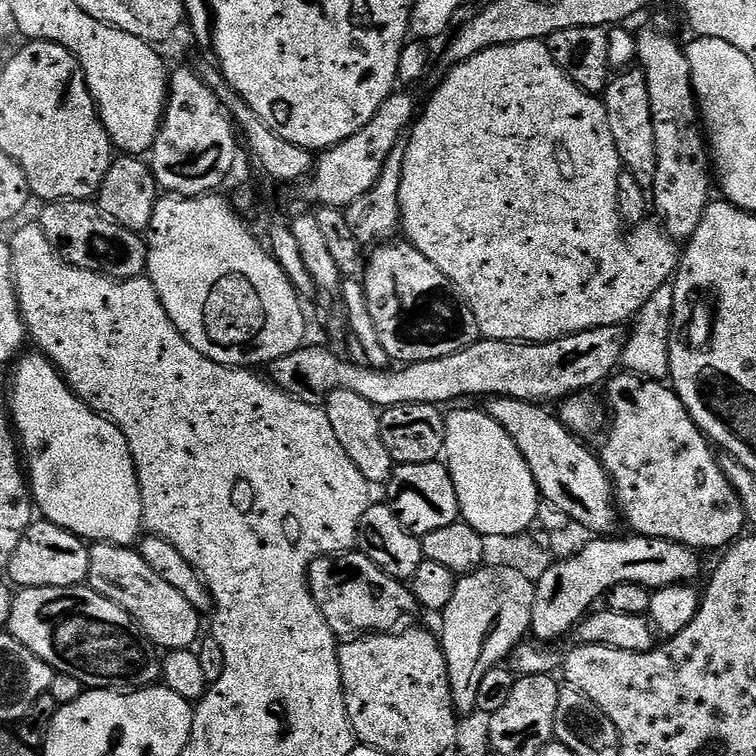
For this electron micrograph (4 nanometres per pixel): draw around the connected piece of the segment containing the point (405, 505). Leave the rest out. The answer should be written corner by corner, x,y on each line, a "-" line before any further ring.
431,460
425,464
396,464
392,470
392,479
386,485
387,503
394,510
396,517
413,534
423,538
430,530
450,526
460,520
458,494
454,482
448,473
448,465

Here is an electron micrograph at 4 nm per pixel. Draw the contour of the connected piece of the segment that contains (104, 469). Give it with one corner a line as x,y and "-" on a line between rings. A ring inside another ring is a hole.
24,354
17,359
14,371
10,376
10,415
12,426
18,437
18,447
26,457
26,475
28,486
32,494
33,505
38,509
39,515
45,520
49,520
54,526
62,526
67,532
74,533
85,542
99,542
102,544
123,544
127,545
128,540
128,507
133,507
134,498
140,495
140,483
136,477
136,467
134,458
130,454
130,446
122,434
122,430
117,424
113,424
106,416
101,416
88,404
83,404
72,392
72,387
67,380
57,372
52,361
43,354
28,356

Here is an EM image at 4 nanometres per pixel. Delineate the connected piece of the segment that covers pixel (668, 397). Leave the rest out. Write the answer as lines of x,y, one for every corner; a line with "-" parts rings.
633,374
620,375
613,375
606,384
610,427
603,437
604,449
599,449
598,455
612,479
614,499
623,523
625,520
635,535
673,540
675,544
684,544
693,550
724,550
735,544
746,528
744,507
726,474
722,474
717,453
708,437
700,431
684,403
667,383

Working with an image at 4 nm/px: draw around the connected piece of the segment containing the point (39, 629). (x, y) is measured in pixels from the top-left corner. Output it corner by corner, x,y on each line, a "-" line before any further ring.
91,586
19,589
12,597
12,609
10,610
10,618
6,625
6,631
9,636
14,637
18,642
22,642
22,646
26,646
26,650
30,650
38,658
42,658
42,662
49,664
52,667
53,673
61,672
62,674
71,674
73,678
78,678
78,682
84,684
85,689
110,688
113,690
135,690
138,688
150,688
153,687
162,676
162,660
152,641
144,635
144,631
140,629
132,616
126,614
126,610
122,610
122,606
110,602
110,598
98,594

